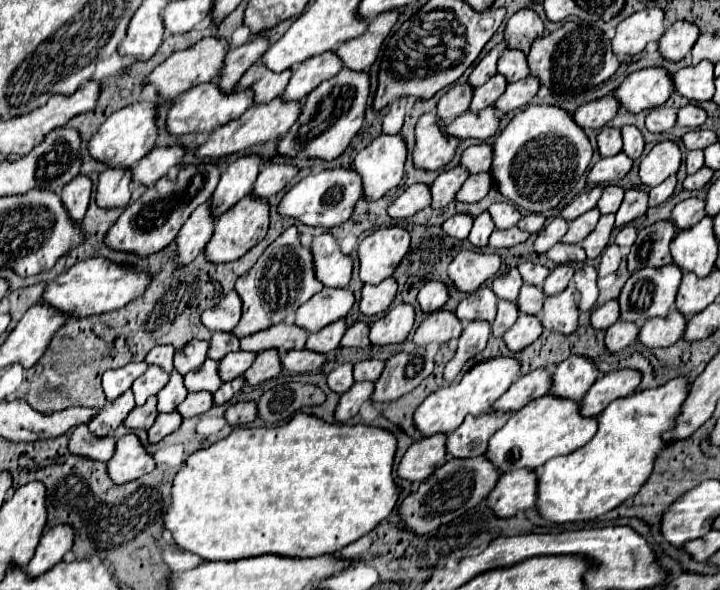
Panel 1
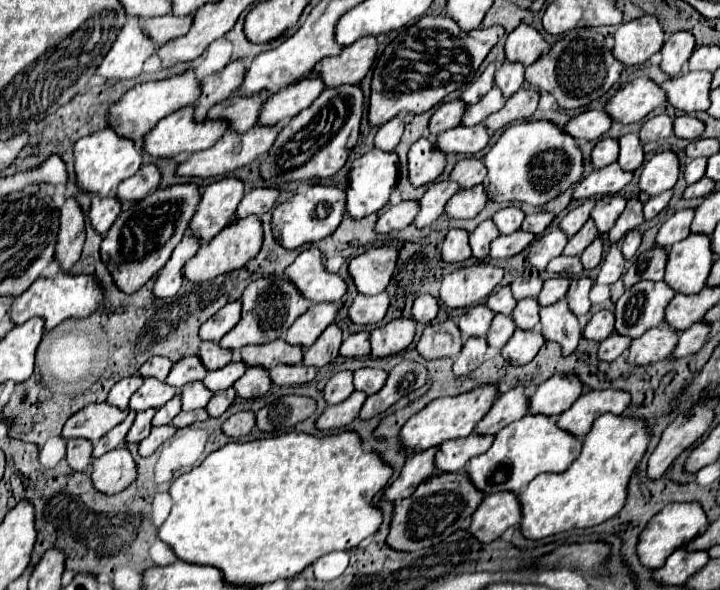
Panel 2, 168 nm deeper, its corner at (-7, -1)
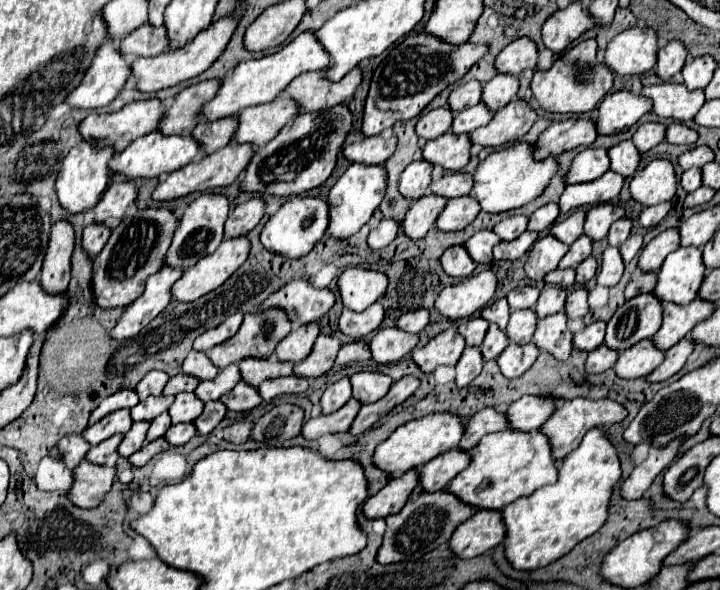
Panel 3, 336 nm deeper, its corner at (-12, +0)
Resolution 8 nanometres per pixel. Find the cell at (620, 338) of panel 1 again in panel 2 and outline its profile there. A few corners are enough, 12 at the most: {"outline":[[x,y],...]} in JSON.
{"outline":[[611,334],[599,344],[599,360],[619,358],[631,338]]}

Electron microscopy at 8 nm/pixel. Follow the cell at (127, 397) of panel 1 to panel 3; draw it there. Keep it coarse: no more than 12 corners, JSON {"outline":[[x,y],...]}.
{"outline":[[124,435],[110,439],[88,451],[86,459],[102,465],[116,453]]}

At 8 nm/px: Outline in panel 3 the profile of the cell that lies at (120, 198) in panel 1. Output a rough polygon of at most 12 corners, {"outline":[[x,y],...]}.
{"outline":[[86,225],[82,247],[98,255],[110,237],[106,225]]}

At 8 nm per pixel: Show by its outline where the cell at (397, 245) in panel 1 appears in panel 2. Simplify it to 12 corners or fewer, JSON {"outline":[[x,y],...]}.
{"outline":[[371,248],[349,262],[359,294],[379,294],[395,270],[395,248]]}

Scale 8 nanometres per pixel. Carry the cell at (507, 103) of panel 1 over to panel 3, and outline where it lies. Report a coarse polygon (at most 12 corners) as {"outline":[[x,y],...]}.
{"outline":[[524,99],[498,109],[472,143],[498,147],[522,137],[536,111]]}

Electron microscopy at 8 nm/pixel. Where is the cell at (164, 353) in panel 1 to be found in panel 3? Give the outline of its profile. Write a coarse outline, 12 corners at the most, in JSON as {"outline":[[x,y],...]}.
{"outline":[[148,371],[136,385],[140,399],[160,395],[168,375]]}

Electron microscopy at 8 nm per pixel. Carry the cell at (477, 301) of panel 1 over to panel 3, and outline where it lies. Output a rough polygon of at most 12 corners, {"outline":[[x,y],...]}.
{"outline":[[484,317],[460,321],[466,345],[480,345],[490,323]]}

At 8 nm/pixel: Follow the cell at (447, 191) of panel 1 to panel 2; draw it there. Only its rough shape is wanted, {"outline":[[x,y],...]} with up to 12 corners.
{"outline":[[433,182],[419,200],[417,228],[433,224],[457,190],[455,182]]}

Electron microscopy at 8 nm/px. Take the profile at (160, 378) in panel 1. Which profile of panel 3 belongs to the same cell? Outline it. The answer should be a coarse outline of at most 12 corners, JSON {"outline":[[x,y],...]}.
{"outline":[[146,397],[132,407],[134,421],[152,421],[174,397]]}

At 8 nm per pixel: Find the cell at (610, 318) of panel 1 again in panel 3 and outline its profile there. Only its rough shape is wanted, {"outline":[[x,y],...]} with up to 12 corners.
{"outline":[[596,321],[574,335],[574,347],[584,351],[604,343],[606,321]]}

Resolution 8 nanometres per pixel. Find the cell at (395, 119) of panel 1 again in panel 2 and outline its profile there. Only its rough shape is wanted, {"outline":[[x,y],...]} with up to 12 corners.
{"outline":[[395,116],[377,130],[373,144],[393,152],[403,134],[403,120]]}

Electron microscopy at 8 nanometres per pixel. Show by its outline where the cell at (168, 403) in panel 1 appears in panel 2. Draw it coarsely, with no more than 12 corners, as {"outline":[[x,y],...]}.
{"outline":[[179,396],[155,412],[153,426],[171,424],[179,410]]}

